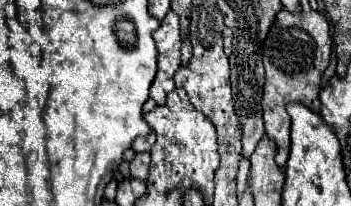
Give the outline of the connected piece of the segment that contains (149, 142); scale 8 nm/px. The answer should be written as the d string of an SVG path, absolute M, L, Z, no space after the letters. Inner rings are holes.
M149 133L147 137L137 137L137 141L133 141L133 149L137 153L143 153L143 151L151 151L151 147L155 145L155 135Z

